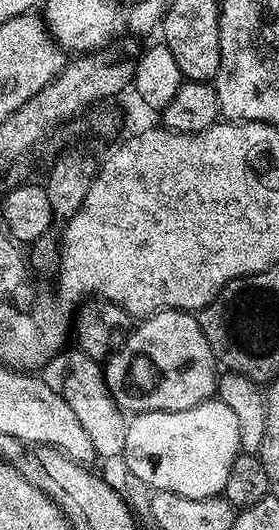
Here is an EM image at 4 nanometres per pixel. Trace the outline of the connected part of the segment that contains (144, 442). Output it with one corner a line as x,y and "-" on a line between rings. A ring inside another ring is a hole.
219,398
204,400
198,406
187,408
186,410
174,410
173,412
138,412
135,413
127,421
125,430
125,462
130,466
133,474
141,479
142,482
157,492
173,492
174,494
182,494
186,498
210,498
211,496
221,495
226,486
226,478
230,478
230,466
234,466
234,458
241,455
240,435
238,434
238,417
230,410
230,406
226,406
226,402
222,402

